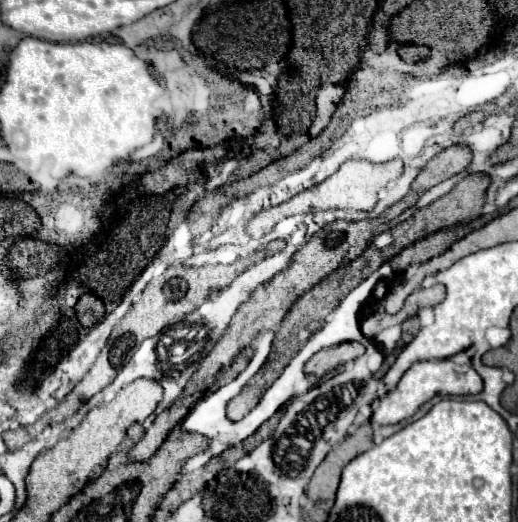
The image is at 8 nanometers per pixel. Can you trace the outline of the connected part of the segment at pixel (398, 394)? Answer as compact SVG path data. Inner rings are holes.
M450 358L414 362L404 372L398 386L378 402L378 408L374 408L374 414L372 414L372 422L374 424L396 424L400 420L410 418L424 402L428 402L436 394L468 396L468 394L478 394L480 390L482 390L482 378L470 364L456 364Z

